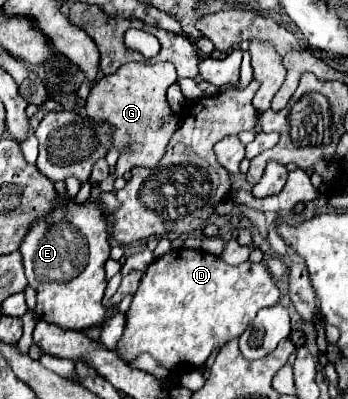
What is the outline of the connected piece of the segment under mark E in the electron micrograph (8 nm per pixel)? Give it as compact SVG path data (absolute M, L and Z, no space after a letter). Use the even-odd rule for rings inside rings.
M60 199L60 209L46 221L36 221L20 245L28 285L36 291L36 315L62 329L84 331L104 321L102 295L106 289L104 263L110 257L108 229L100 207L88 199L84 205Z

